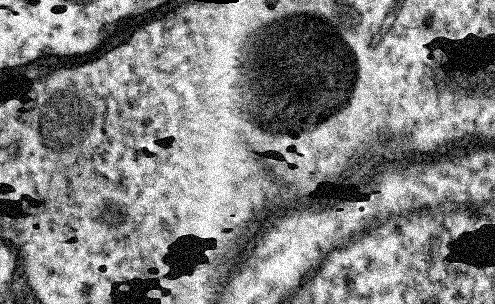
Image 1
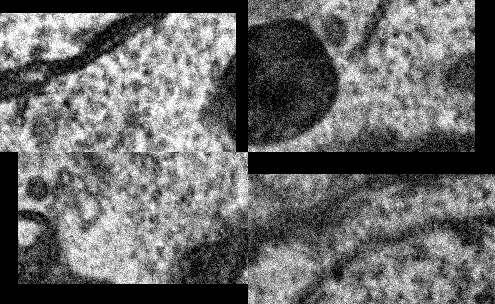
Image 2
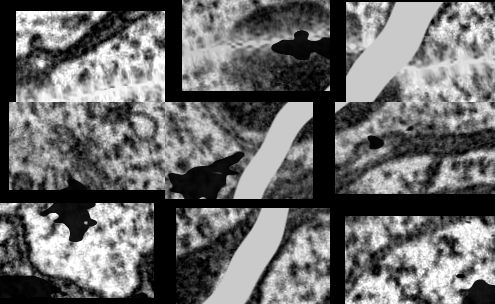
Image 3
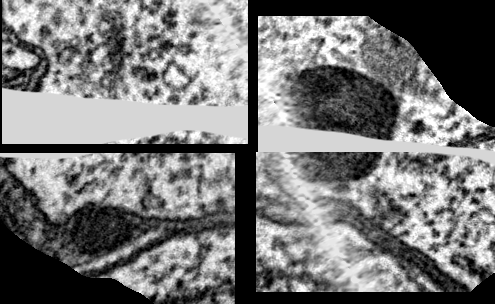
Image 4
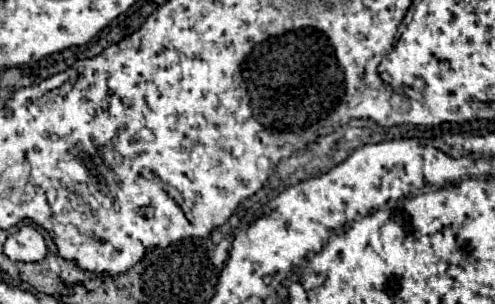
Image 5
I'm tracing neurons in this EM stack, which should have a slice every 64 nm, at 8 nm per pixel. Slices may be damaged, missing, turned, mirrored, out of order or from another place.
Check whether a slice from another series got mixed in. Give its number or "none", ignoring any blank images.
none

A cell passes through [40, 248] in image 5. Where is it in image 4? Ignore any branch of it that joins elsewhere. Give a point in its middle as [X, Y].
[18, 58]

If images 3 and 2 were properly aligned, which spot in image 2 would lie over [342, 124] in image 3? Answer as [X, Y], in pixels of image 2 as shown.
[296, 127]

